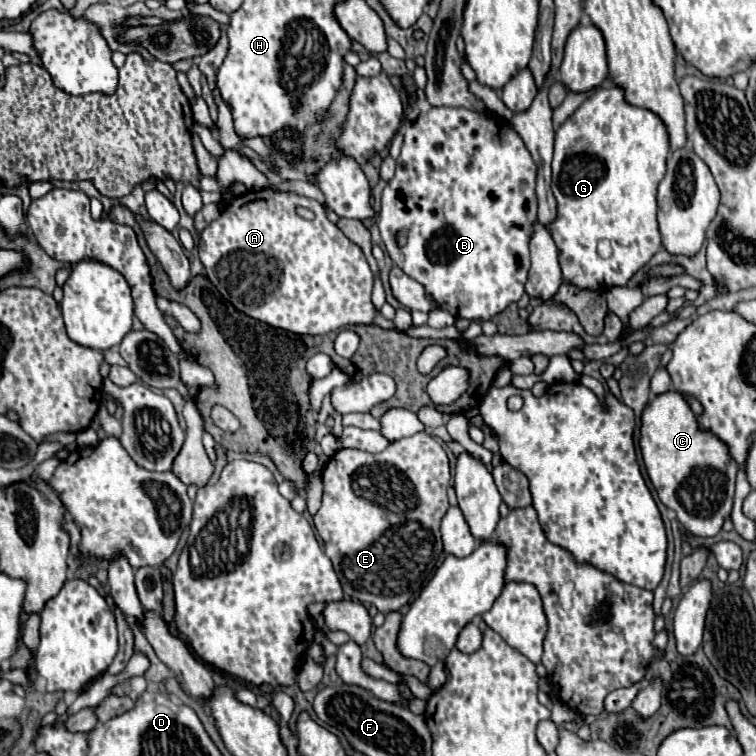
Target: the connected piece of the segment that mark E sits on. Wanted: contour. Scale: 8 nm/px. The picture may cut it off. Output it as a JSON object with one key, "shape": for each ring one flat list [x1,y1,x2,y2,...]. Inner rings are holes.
{"shape":[[426,432,396,440,380,454,342,448,322,468,322,482,324,496,320,510,314,514,314,526,324,540,324,554,330,558,344,594,374,604,382,614,410,604,432,578,442,552,440,520,450,506,446,498,450,464,444,448]]}

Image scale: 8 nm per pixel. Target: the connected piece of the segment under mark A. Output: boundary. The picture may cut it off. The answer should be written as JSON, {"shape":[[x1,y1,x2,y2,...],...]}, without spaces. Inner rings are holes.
{"shape":[[264,188,236,196,222,210,220,218,200,234,198,250,206,268,206,276,210,282,214,282,214,286,218,286,218,292,244,314,250,314,252,318,258,318,274,328,284,328,294,334,328,334,342,326,372,324,374,316,378,314,372,304,374,274,362,248,348,240,344,232,326,218,320,202,296,192],[296,206,310,208,314,212,314,220,300,218,294,210]]}

